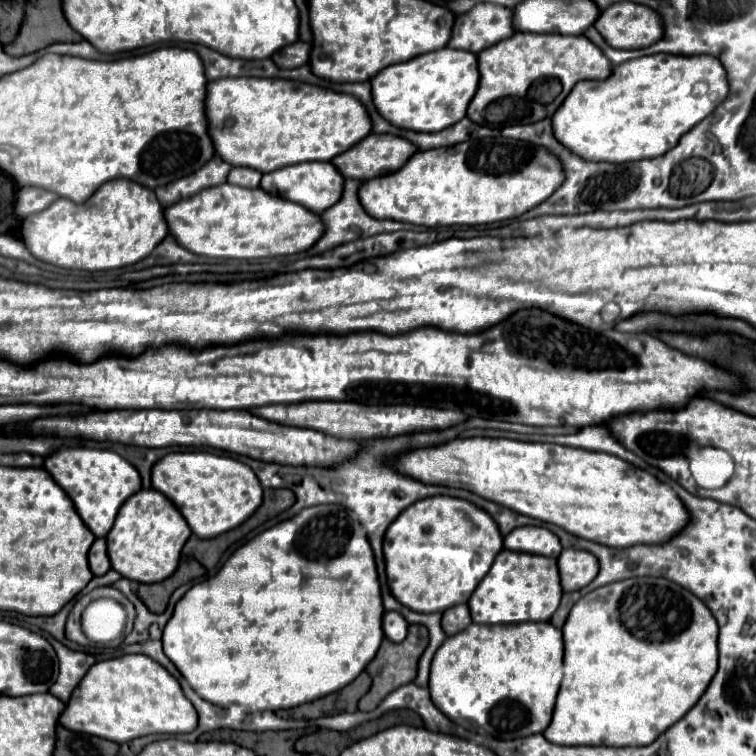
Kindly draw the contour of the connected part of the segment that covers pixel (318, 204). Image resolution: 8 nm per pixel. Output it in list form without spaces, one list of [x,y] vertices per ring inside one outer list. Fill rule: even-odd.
[[[303,162],[295,166],[287,166],[283,170],[275,170],[271,174],[263,174],[261,186],[267,192],[275,192],[277,196],[283,196],[287,200],[295,200],[297,204],[303,204],[311,208],[311,212],[325,212],[331,208],[331,204],[339,202],[339,196],[343,194],[343,176],[337,172],[337,168],[331,162]]]

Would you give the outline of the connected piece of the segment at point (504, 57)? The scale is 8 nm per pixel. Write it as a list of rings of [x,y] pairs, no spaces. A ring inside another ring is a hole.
[[[517,32],[479,54],[479,72],[479,90],[467,116],[477,124],[499,128],[551,118],[579,80],[603,80],[613,72],[613,64],[585,36]]]

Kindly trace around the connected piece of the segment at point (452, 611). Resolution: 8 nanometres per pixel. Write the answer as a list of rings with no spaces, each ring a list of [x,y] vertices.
[[[457,604],[455,608],[447,608],[447,612],[443,612],[443,630],[447,632],[447,636],[461,632],[469,624],[471,624],[471,616],[467,604]]]

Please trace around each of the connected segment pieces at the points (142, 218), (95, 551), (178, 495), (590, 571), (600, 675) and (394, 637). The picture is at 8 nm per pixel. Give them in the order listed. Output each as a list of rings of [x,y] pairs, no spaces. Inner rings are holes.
[[[127,178],[105,182],[83,204],[59,198],[43,212],[23,220],[23,240],[37,260],[75,270],[113,270],[131,266],[147,258],[167,234],[163,206],[155,192]]]
[[[97,538],[89,550],[89,568],[95,576],[103,576],[111,568],[111,562],[107,556],[107,544],[103,538]]]
[[[173,452],[163,456],[151,470],[151,484],[179,508],[199,538],[215,538],[237,528],[259,508],[263,496],[261,484],[249,466],[211,452]]]
[[[577,548],[563,550],[557,562],[559,562],[559,574],[561,574],[561,584],[565,592],[581,590],[599,572],[597,558],[591,552],[577,550]]]
[[[645,576],[645,578],[629,578],[621,580],[615,584],[607,584],[603,588],[597,588],[583,596],[569,612],[565,624],[561,628],[561,636],[565,640],[565,660],[563,660],[563,678],[559,684],[559,691],[551,714],[551,724],[543,732],[543,736],[553,742],[553,744],[563,744],[563,746],[647,746],[651,744],[659,734],[663,734],[671,724],[675,724],[679,718],[685,716],[687,710],[693,708],[693,704],[703,696],[707,690],[711,678],[715,676],[715,660],[717,660],[717,650],[715,650],[715,640],[717,640],[717,622],[711,614],[711,610],[705,606],[703,600],[699,600],[693,592],[687,588],[659,576]]]
[[[385,612],[383,630],[391,642],[403,642],[403,638],[407,636],[407,626],[407,620],[399,612]]]

